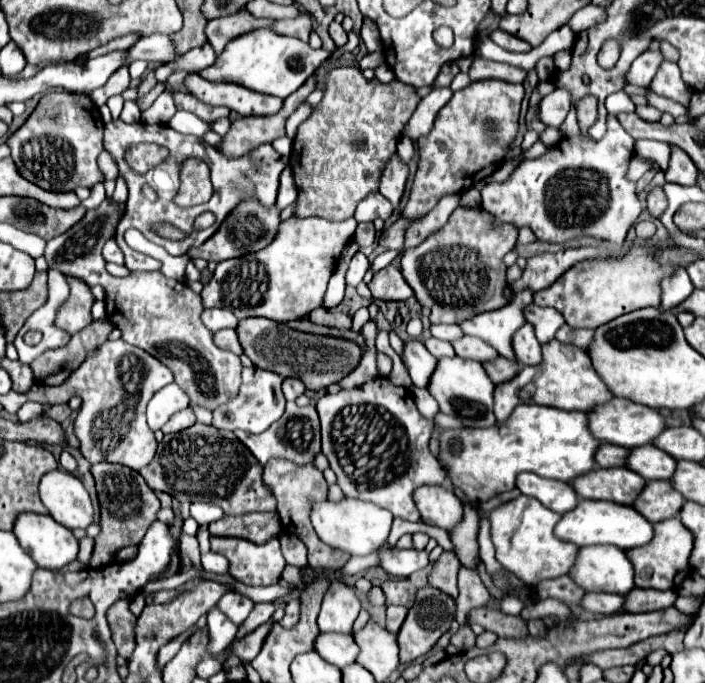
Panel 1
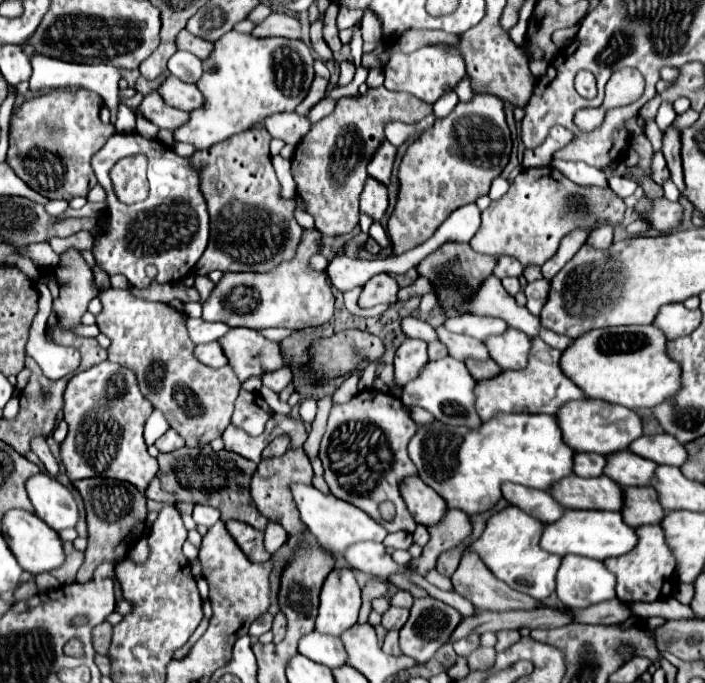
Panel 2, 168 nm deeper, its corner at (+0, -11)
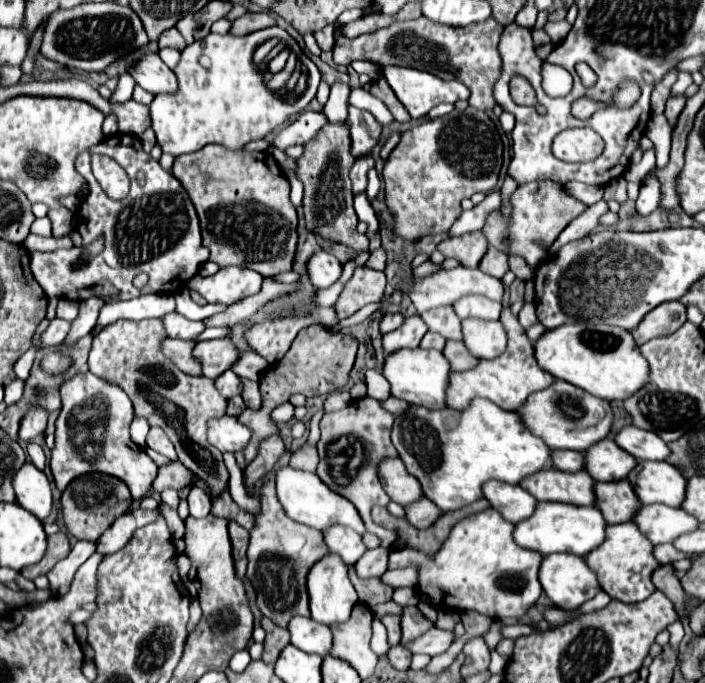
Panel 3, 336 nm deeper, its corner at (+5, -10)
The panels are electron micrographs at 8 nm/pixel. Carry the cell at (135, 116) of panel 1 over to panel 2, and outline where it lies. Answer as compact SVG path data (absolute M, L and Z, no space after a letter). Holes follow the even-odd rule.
M125 103L119 105L119 115L115 121L115 131L117 133L135 133L135 111L131 111Z

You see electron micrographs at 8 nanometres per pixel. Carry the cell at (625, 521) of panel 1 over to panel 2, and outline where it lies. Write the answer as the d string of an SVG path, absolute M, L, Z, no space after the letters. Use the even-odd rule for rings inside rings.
M565 509L563 519L555 523L545 525L545 533L541 539L541 547L547 553L555 555L583 555L591 559L605 561L609 557L625 555L627 551L633 551L637 545L637 533L627 523L623 523L621 513L609 513L609 511L577 511L577 509Z

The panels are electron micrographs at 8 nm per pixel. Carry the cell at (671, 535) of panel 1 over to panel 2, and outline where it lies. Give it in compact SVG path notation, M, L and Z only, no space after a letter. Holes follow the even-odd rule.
M661 525L651 527L639 527L637 529L639 543L635 551L629 551L627 555L607 559L607 567L617 577L617 597L623 601L655 601L669 597L675 591L675 555L671 547L665 541L665 531Z

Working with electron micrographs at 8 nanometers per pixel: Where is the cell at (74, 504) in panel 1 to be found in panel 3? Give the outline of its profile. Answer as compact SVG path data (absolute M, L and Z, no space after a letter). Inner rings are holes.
M26 462L12 478L16 502L32 512L36 518L44 520L52 510L52 490L44 472L40 472L32 462Z

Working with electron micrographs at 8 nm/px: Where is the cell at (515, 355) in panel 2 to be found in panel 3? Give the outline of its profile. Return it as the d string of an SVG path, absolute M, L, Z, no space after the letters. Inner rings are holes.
M462 320L462 342L476 358L496 358L506 348L506 330L500 320Z

